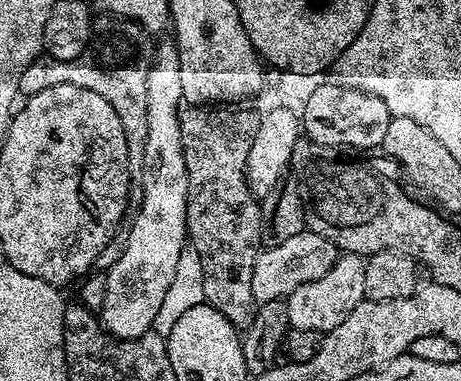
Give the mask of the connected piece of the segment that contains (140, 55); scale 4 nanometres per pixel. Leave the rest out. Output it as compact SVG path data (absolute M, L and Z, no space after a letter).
M105 34L101 38L101 66L97 62L85 62L84 57L75 58L71 62L55 60L48 56L39 56L23 72L17 81L17 93L28 96L35 92L43 92L43 88L55 88L55 84L75 84L79 88L87 88L91 92L103 96L115 114L123 129L128 146L127 172L129 176L129 203L140 205L142 200L142 168L143 144L147 136L146 116L146 69L148 48L133 42L129 34L121 38L121 42L113 34Z

